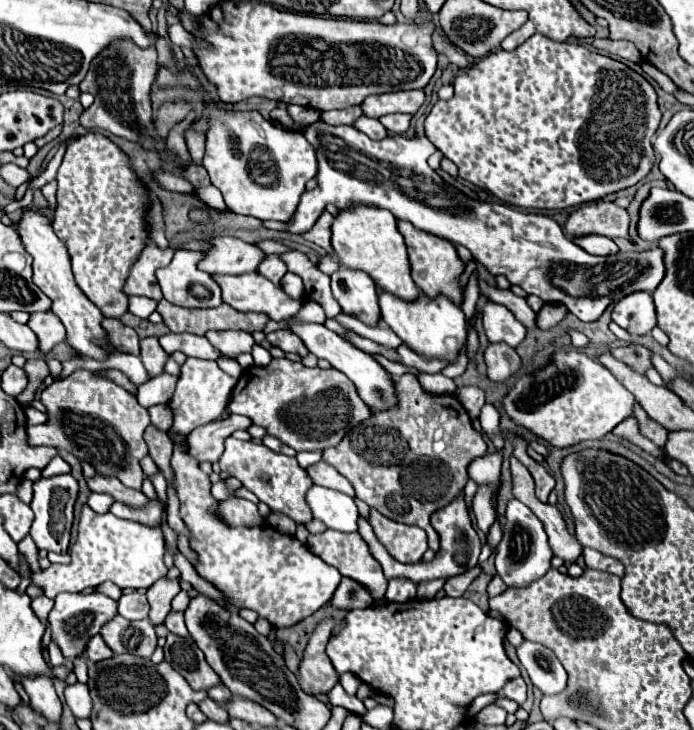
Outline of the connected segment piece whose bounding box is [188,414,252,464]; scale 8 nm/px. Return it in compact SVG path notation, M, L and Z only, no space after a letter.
M230 414L226 420L210 422L206 426L196 428L188 436L188 448L190 456L200 464L200 462L218 462L218 458L224 452L224 438L228 438L234 430L240 428L250 428L252 422L246 416Z

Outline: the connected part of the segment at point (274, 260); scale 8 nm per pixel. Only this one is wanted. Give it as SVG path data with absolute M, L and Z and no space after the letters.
M266 254L266 258L258 267L258 272L269 278L277 287L281 287L281 278L287 272L285 263L275 254Z

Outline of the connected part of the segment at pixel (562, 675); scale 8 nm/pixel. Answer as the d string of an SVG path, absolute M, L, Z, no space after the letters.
M524 642L522 646L518 646L516 652L522 666L530 674L532 684L542 694L552 696L552 694L560 694L566 688L568 674L552 650L536 642Z

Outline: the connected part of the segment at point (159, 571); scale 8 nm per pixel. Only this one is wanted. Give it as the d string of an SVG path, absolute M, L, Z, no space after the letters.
M90 506L82 508L78 540L72 546L70 564L52 564L42 572L32 574L32 584L44 588L48 598L60 592L82 592L106 580L120 588L150 588L154 580L168 574L164 566L164 520L158 526L146 526L134 520L116 518L114 514L98 514Z

